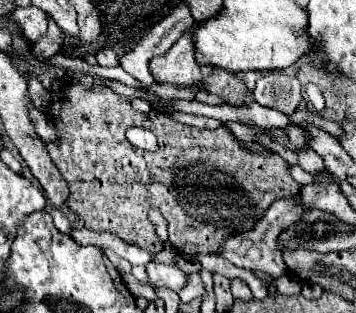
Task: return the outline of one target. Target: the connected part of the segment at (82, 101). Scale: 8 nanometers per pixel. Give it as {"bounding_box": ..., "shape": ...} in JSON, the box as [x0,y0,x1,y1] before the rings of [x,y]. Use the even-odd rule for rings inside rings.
{"bounding_box":[44,80,300,256],"shape":[[[64,80],[64,86],[52,90],[50,110],[56,110],[52,124],[58,132],[58,140],[44,142],[44,146],[56,168],[68,182],[70,196],[66,200],[66,206],[84,218],[88,230],[114,232],[128,244],[132,242],[134,246],[140,246],[154,254],[164,248],[164,242],[158,240],[154,228],[148,222],[146,214],[152,206],[160,208],[160,212],[168,220],[168,242],[176,250],[194,256],[200,252],[216,252],[228,236],[250,230],[276,198],[286,198],[300,192],[300,184],[290,178],[288,164],[278,154],[250,154],[248,150],[240,148],[234,142],[232,132],[222,126],[216,130],[198,130],[176,122],[174,118],[170,118],[170,114],[164,112],[142,114],[132,108],[126,96],[116,94],[112,88],[106,86],[84,88],[82,84]],[[130,126],[142,126],[152,130],[158,138],[158,150],[144,152],[132,146],[124,136]]]}

